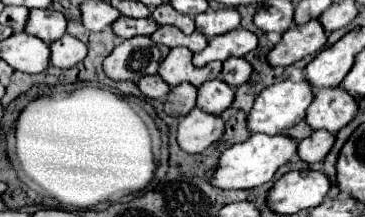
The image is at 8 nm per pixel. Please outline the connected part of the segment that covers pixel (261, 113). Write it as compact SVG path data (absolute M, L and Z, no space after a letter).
M283 80L267 86L257 98L247 116L249 134L281 134L305 118L305 110L313 100L309 82Z

